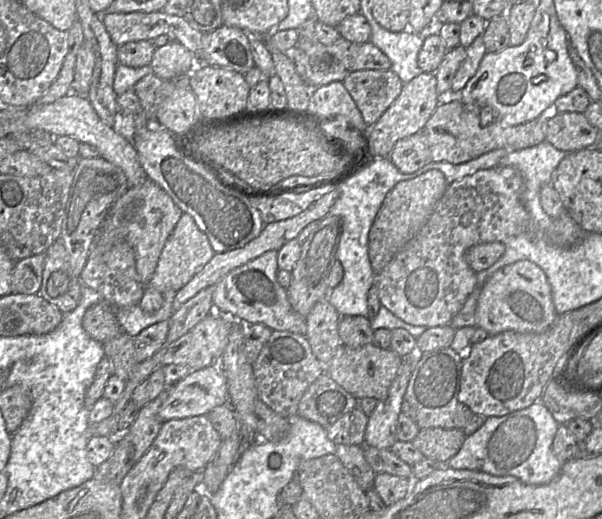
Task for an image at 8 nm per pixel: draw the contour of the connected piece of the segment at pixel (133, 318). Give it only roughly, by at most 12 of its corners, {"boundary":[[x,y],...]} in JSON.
{"boundary":[[176,291],[163,293],[154,313],[138,305],[113,306],[123,331],[134,338],[145,328],[171,318]]}

